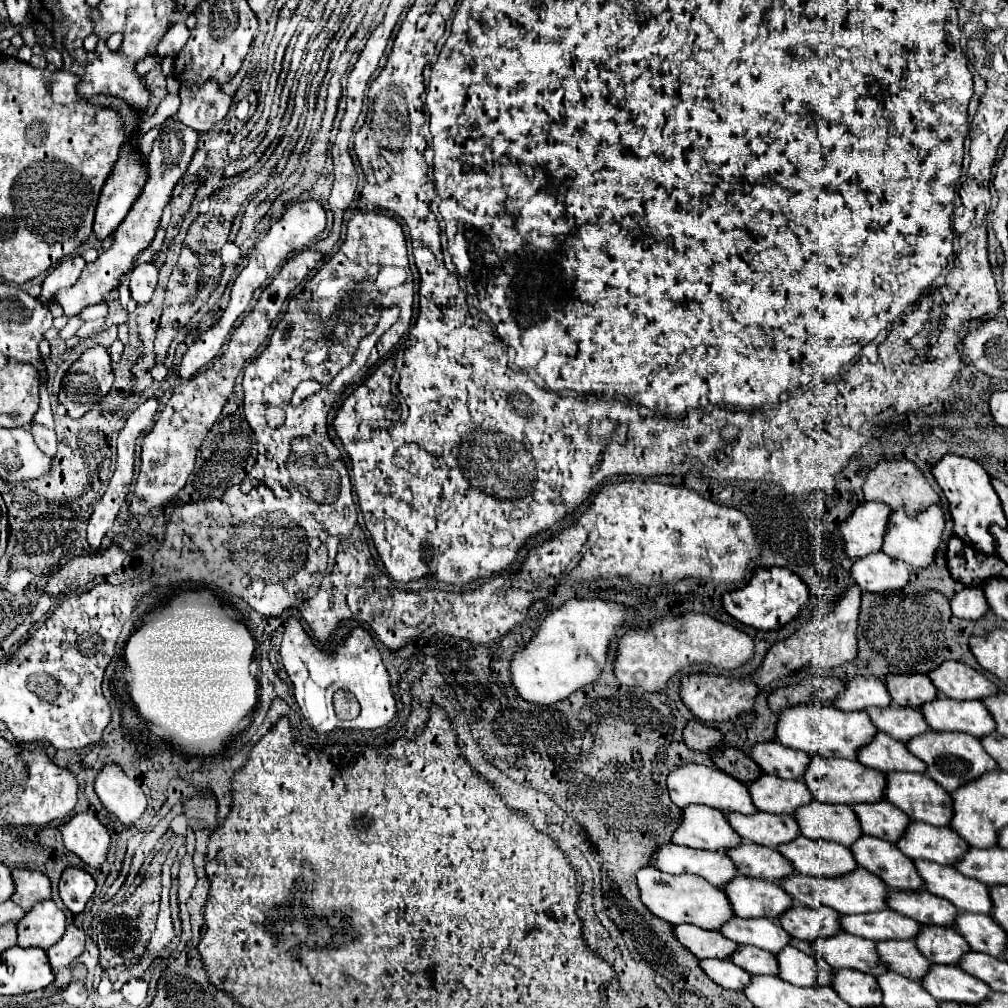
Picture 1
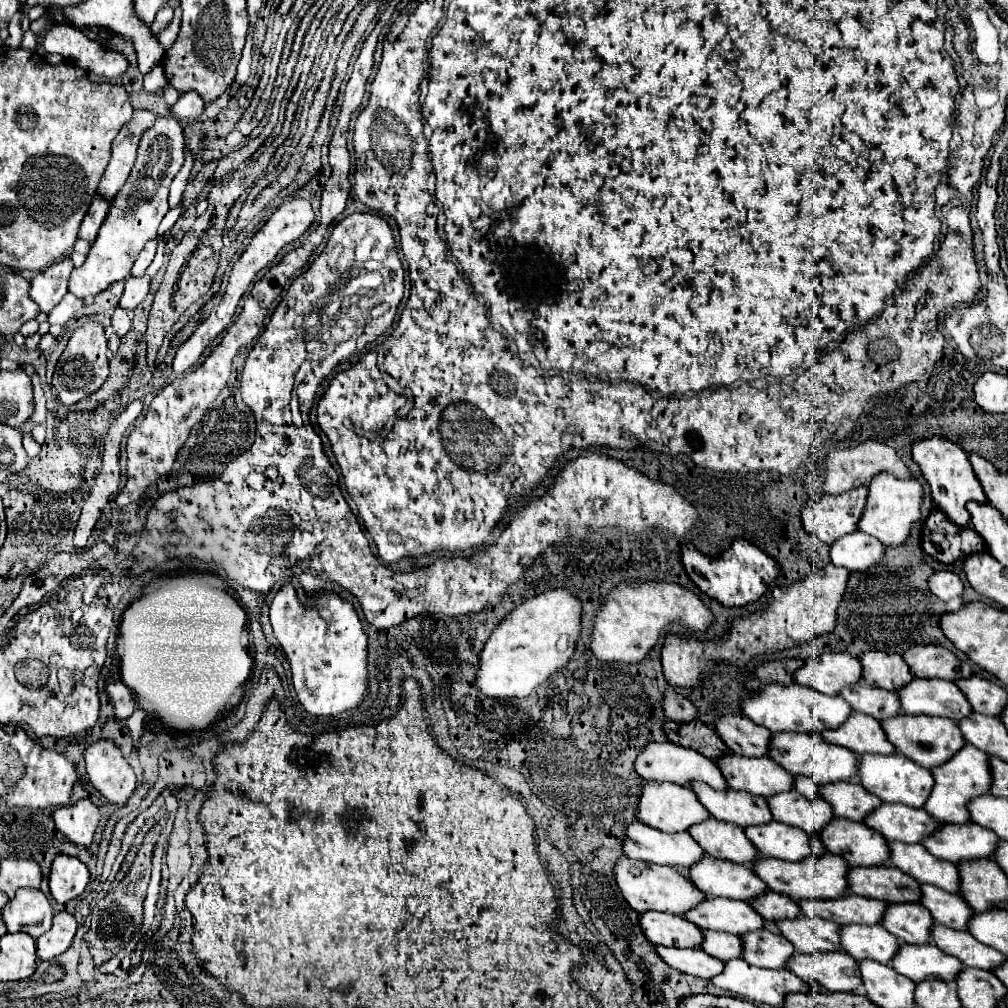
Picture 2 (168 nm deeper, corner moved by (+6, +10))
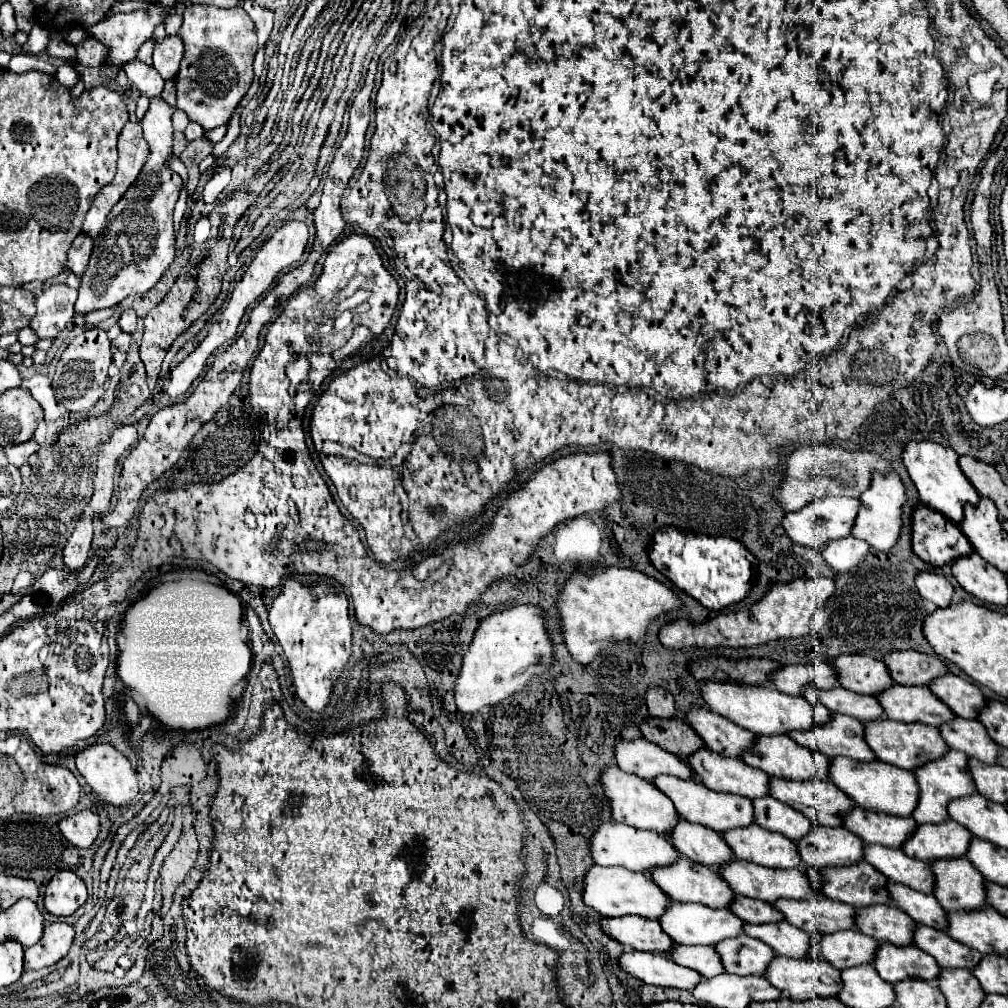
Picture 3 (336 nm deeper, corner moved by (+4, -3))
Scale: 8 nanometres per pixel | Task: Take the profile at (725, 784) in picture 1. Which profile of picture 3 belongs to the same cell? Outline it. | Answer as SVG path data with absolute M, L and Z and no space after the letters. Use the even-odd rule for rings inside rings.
M646 739L622 741L616 745L616 761L622 771L646 781L654 781L658 775L694 779L694 773L686 761L666 753L662 747Z

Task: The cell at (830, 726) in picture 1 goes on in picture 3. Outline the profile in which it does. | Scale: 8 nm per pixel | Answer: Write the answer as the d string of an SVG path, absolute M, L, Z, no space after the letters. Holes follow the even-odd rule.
M706 681L702 685L702 697L710 705L710 709L736 725L752 731L754 735L788 735L790 731L808 731L814 725L824 725L834 717L830 709L824 705L812 705L806 697L792 697L780 693L772 685L764 685L762 689L750 689L748 685L734 683L714 683Z

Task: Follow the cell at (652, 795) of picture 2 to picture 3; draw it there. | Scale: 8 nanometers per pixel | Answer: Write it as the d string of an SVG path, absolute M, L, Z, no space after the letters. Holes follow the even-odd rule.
M610 767L604 771L602 775L602 785L606 791L606 797L612 803L612 817L618 823L636 827L636 829L646 829L646 831L654 831L658 835L664 835L670 839L670 833L674 829L674 825L680 821L680 813L676 811L674 803L670 801L670 797L666 797L660 789L656 789L654 783L638 779L630 773L624 773L620 767Z

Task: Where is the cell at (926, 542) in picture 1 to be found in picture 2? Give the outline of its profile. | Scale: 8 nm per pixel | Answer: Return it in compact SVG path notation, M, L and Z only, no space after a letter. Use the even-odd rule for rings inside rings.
M880 472L872 478L868 486L868 500L858 524L858 530L878 538L884 546L900 546L910 536L910 528L920 520L920 504L922 504L922 486L916 478L898 480L890 472Z

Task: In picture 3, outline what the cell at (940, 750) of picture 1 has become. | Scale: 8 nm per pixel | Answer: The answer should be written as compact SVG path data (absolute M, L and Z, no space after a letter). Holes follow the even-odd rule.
M878 719L878 721L870 721L864 723L866 727L866 743L870 745L870 749L874 749L876 757L882 759L884 763L914 771L934 759L944 757L950 747L946 747L944 737L940 735L938 727L926 725L926 723L894 723L890 719Z

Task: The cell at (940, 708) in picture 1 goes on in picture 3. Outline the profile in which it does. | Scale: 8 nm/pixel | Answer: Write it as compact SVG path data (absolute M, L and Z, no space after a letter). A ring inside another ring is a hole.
M894 685L886 689L886 693L878 695L878 701L892 721L902 723L930 723L940 727L946 721L952 721L956 715L950 711L928 687L908 687L908 685Z

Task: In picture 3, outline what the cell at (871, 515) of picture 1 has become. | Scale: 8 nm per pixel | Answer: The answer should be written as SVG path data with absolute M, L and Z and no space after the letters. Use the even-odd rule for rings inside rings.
M820 497L818 501L812 501L812 505L802 507L800 511L788 513L786 521L782 521L788 537L804 547L810 549L822 549L828 541L836 541L842 537L848 537L856 515L858 515L858 499L848 499L848 497Z

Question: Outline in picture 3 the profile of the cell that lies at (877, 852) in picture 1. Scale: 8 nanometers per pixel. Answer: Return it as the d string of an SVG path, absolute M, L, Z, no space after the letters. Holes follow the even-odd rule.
M814 825L814 829L798 841L798 853L806 867L848 867L864 861L864 841L848 829Z

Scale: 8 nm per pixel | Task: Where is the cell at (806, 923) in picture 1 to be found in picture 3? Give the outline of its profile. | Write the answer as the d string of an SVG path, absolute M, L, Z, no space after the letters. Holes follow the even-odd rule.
M736 897L734 903L730 905L730 911L738 915L744 923L752 923L752 925L784 921L784 915L774 905L766 905L764 901L754 901L748 897Z

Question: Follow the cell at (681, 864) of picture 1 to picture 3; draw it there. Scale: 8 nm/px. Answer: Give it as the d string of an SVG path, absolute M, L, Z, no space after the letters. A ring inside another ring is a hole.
M604 821L592 835L590 847L592 847L592 859L596 865L602 865L602 867L616 865L616 867L624 867L636 873L650 873L656 867L668 867L680 859L680 851L672 845L670 839L658 833L634 829L630 825L622 825L616 821Z

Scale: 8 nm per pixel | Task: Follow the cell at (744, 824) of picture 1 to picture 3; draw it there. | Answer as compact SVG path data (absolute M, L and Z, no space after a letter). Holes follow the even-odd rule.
M662 775L662 777L656 777L654 783L658 789L662 789L662 793L666 793L674 801L674 807L678 809L678 813L690 823L710 827L718 833L724 833L736 827L748 827L754 823L754 807L752 807L752 801L746 797L734 797L732 793L714 793L712 789L706 789L698 779L684 781L678 777Z

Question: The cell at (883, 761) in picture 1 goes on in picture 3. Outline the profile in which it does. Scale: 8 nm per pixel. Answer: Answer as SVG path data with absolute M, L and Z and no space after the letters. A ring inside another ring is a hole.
M834 715L830 725L818 725L818 729L810 729L810 733L788 733L798 745L808 747L810 751L818 751L830 759L834 757L850 757L858 761L874 761L876 755L864 739L862 721L846 715Z

